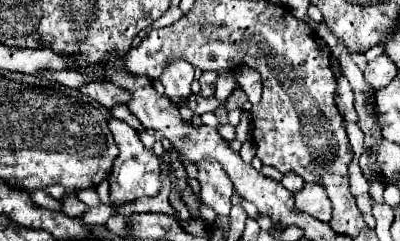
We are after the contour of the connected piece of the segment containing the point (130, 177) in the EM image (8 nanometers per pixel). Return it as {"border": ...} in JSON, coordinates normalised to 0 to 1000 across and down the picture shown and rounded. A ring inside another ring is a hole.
{"border":[[[275,473],[270,490],[270,531],[290,581],[295,606],[295,647],[285,664],[280,689],[280,730],[275,730],[275,830],[280,830],[280,863],[305,855],[310,838],[325,838],[330,822],[355,822],[355,813],[390,813],[400,788],[400,664],[385,647],[380,622],[360,614],[355,581],[350,581],[350,548],[340,531],[330,531],[325,515],[315,515],[310,498],[295,498]]]}

